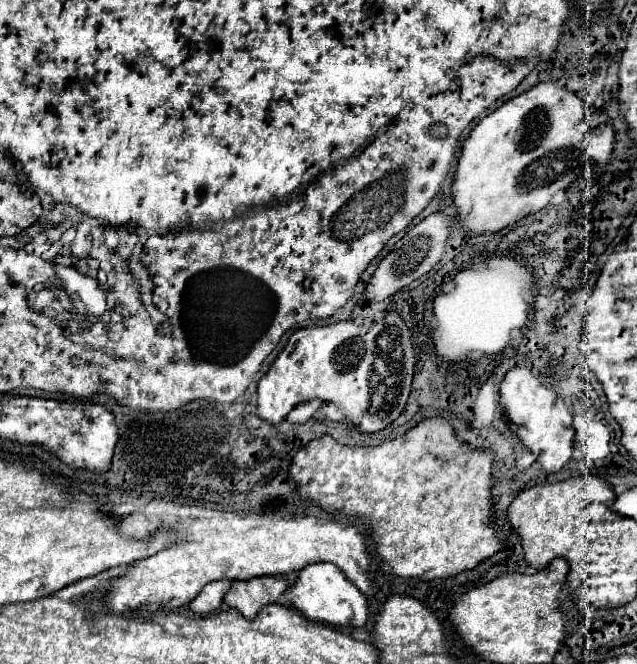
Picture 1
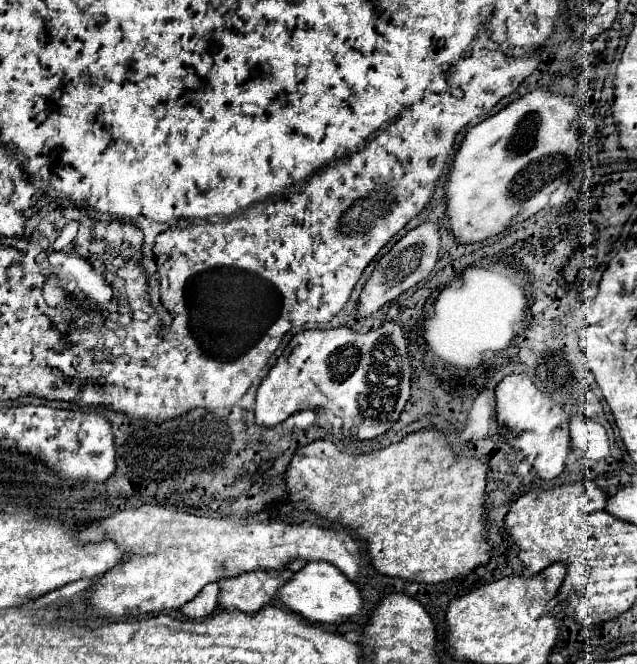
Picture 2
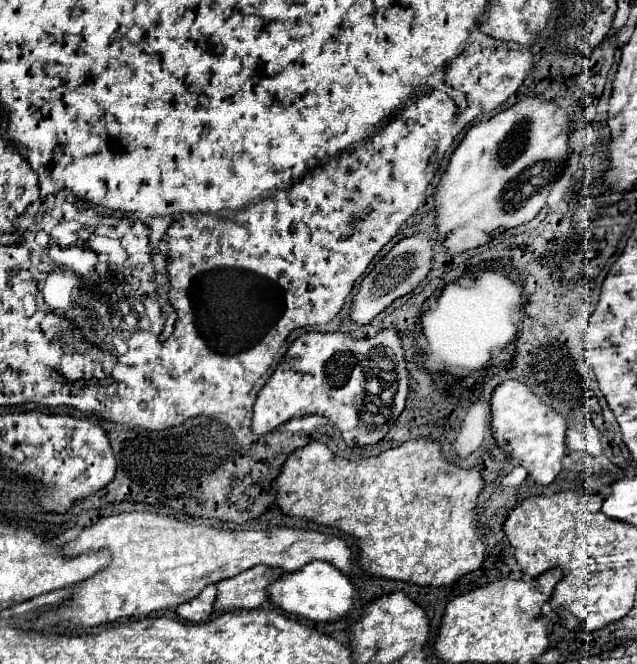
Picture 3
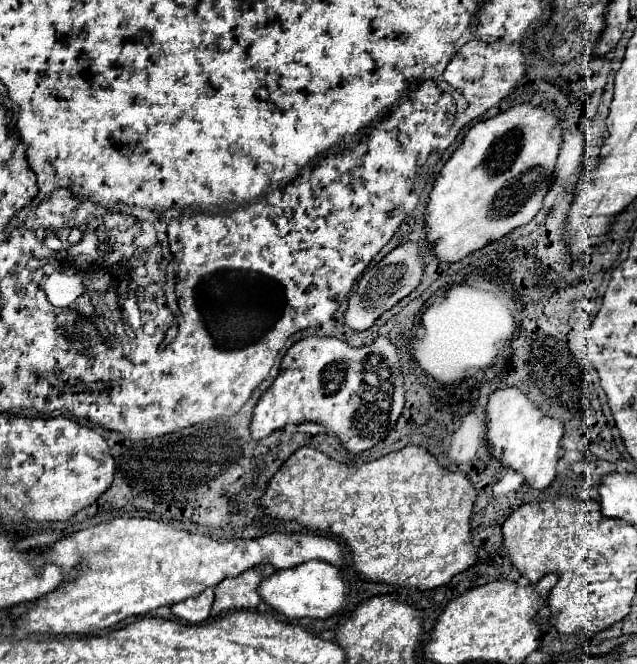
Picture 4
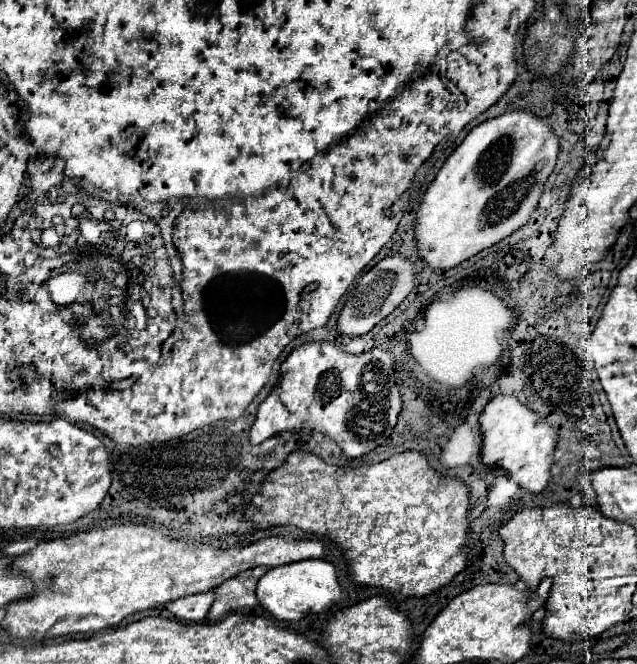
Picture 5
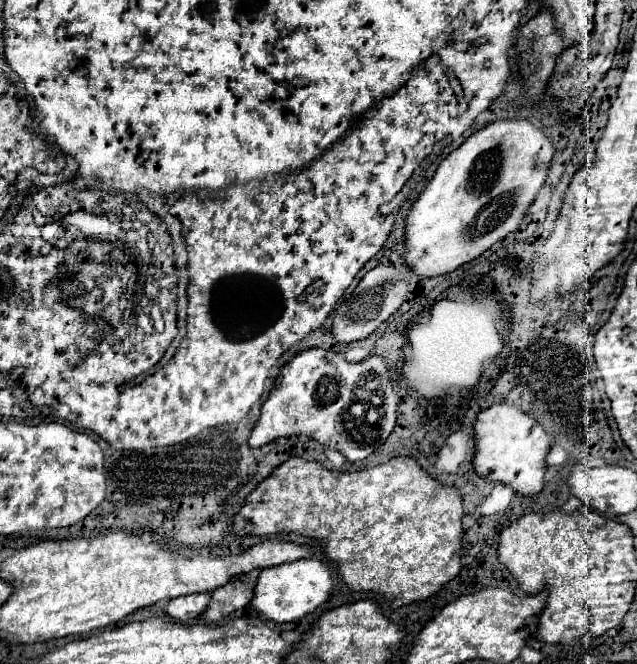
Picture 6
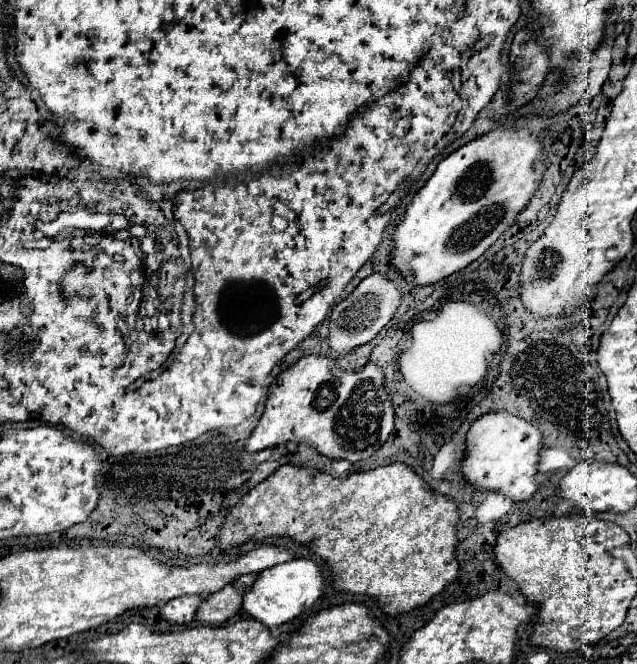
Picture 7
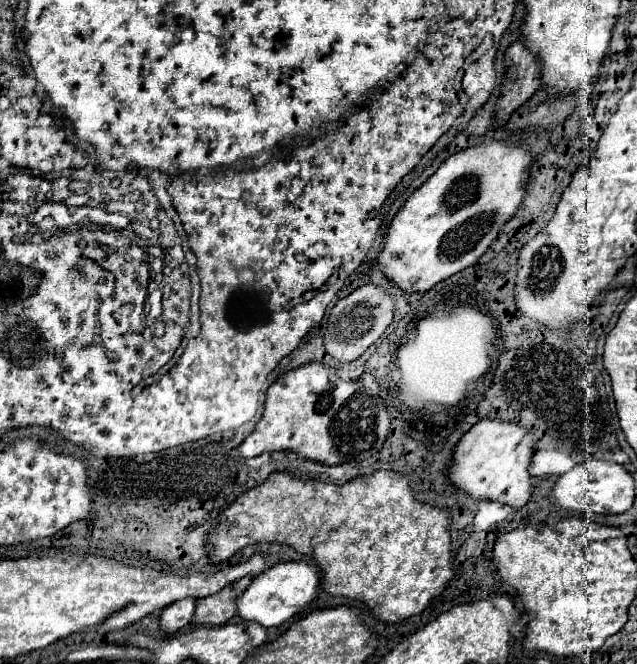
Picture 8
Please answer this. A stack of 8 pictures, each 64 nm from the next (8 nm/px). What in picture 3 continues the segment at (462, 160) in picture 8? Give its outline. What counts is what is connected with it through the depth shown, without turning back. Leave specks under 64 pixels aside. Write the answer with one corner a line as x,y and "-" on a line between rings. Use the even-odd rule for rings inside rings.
528,96
508,110
496,114
490,120
474,124
464,140
454,150
448,168
444,170
438,190
434,192
434,212
436,212
436,234
450,256
462,254
466,250
488,244
492,238
500,236
504,230
530,222
546,204
554,182
562,176
568,156
568,116
562,108
548,100

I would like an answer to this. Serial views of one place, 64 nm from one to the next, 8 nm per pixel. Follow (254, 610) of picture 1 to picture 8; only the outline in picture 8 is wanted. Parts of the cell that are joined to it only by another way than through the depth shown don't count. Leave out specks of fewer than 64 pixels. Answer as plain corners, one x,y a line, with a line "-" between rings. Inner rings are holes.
246,576
246,578
226,586
220,594
196,600
192,624
198,624
198,626
222,626
222,624
226,624
236,614
234,600
246,590
246,586
250,582
252,582
252,578

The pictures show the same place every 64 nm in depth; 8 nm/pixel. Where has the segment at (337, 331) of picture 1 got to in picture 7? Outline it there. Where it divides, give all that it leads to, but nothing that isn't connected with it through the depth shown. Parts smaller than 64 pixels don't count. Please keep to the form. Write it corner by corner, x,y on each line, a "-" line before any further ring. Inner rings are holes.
304,356
270,384
266,410
252,436
244,442
244,450
252,454
296,442
314,448
326,458
358,462
370,458
386,442
392,428
394,410
384,374
376,364
366,364
360,372
348,374
340,370
336,360

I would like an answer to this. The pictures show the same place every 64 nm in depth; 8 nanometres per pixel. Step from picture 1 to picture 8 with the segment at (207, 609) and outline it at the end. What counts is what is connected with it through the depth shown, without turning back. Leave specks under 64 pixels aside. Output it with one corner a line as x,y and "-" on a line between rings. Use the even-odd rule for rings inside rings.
184,598
184,600
178,600
172,606
164,608
162,616
160,616
160,628
162,628
162,632
174,634
180,628
188,626
188,622
190,622
190,618
194,614
194,602
196,600
192,600
192,598

